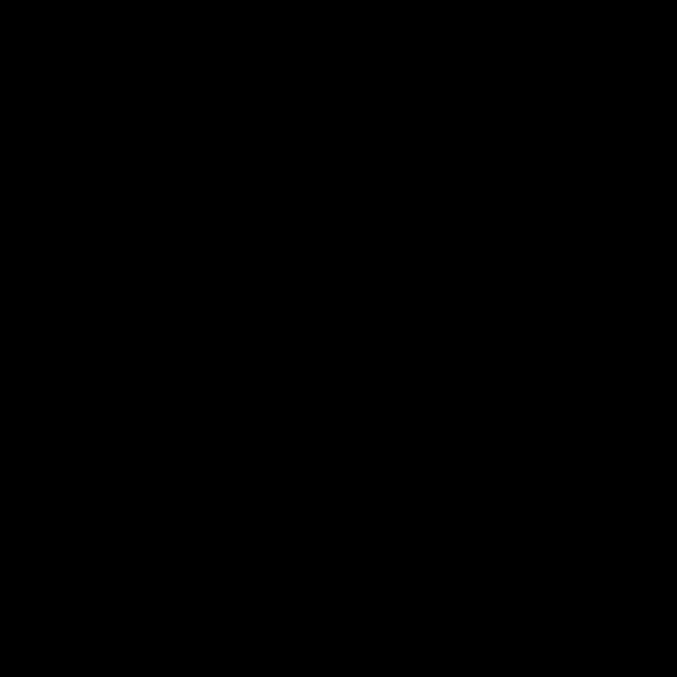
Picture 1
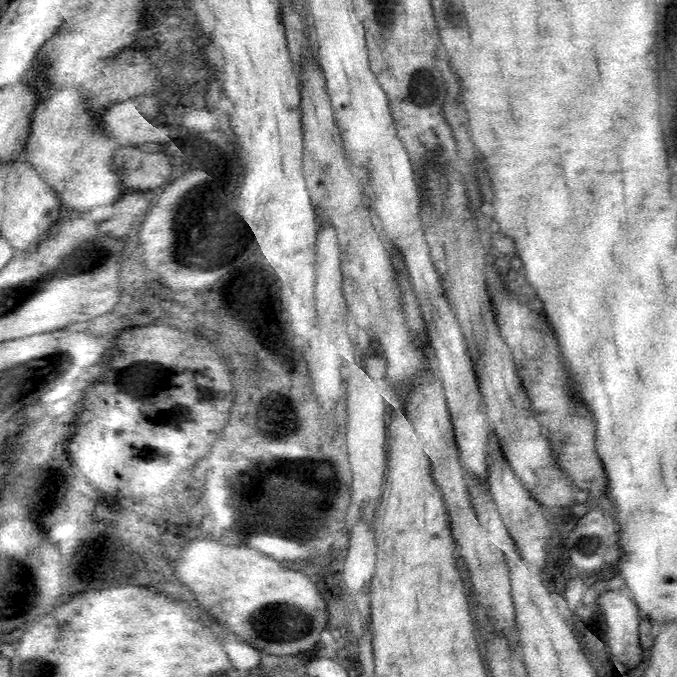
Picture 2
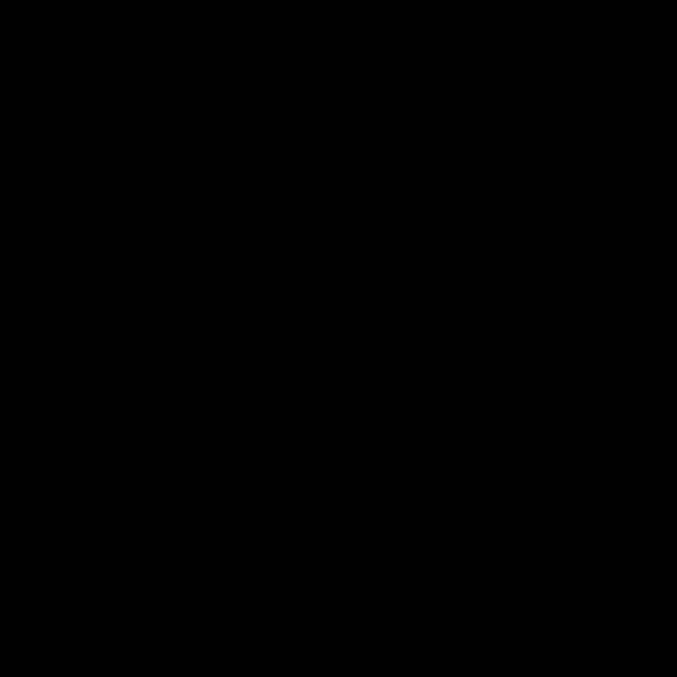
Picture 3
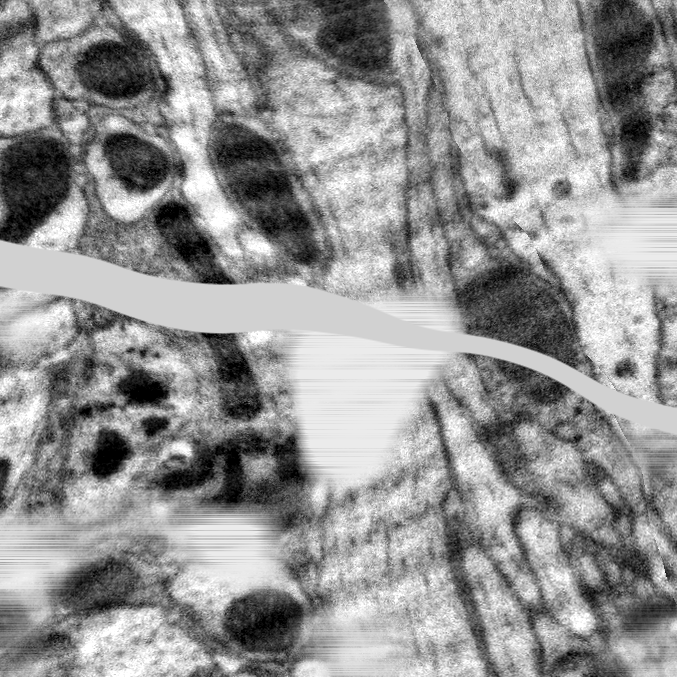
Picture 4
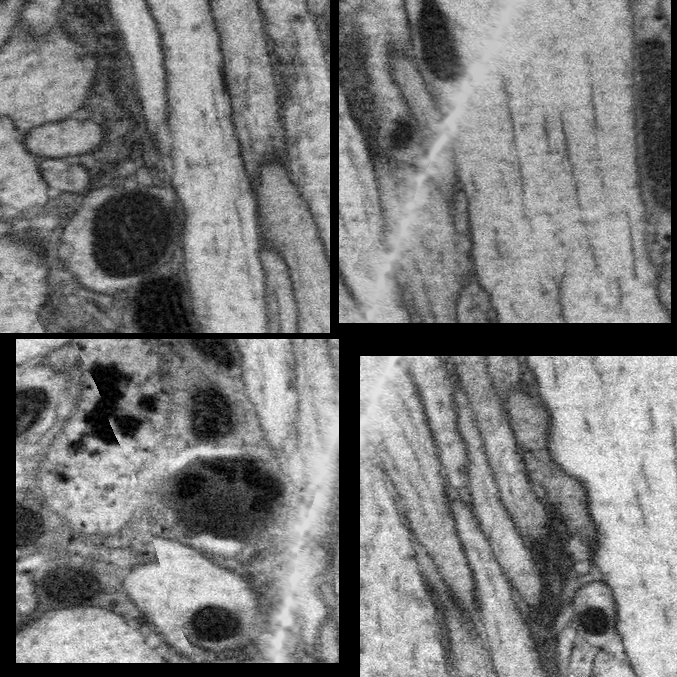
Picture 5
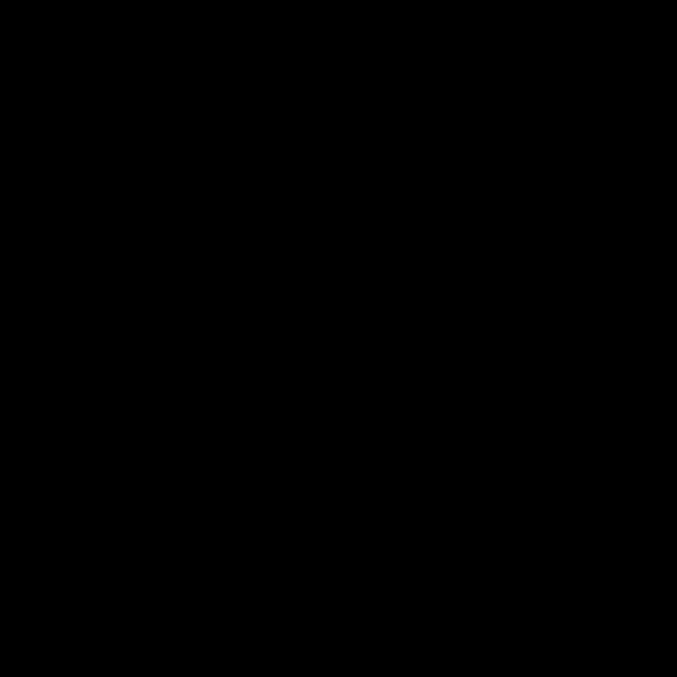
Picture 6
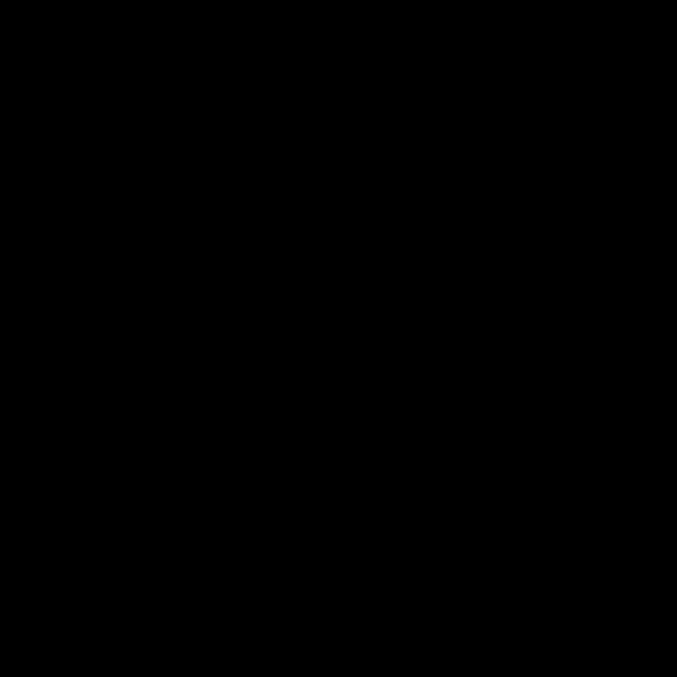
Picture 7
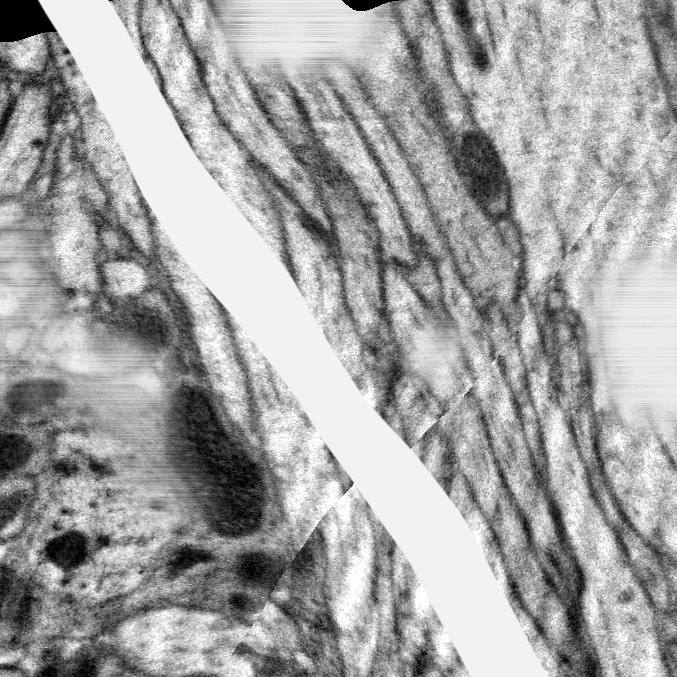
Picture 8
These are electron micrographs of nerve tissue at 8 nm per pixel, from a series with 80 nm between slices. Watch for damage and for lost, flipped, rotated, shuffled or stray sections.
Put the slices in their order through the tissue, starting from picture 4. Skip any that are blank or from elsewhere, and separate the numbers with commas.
4, 2, 5, 8

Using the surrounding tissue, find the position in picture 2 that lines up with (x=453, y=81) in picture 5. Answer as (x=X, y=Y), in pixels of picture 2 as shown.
(x=463, y=36)

